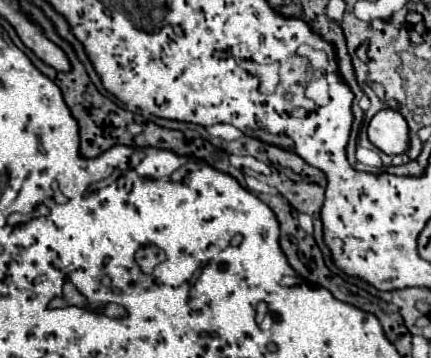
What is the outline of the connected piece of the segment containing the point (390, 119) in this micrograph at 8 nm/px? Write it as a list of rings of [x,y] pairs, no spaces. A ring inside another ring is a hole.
[[[384,109],[374,115],[368,125],[368,137],[386,155],[402,155],[410,149],[408,121],[394,109]]]

